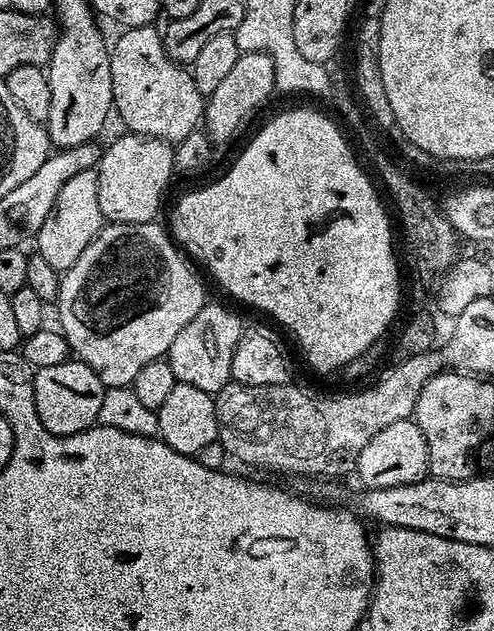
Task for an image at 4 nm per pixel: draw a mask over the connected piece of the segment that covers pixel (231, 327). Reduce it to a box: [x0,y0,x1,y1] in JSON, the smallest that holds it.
[165,305,245,396]

